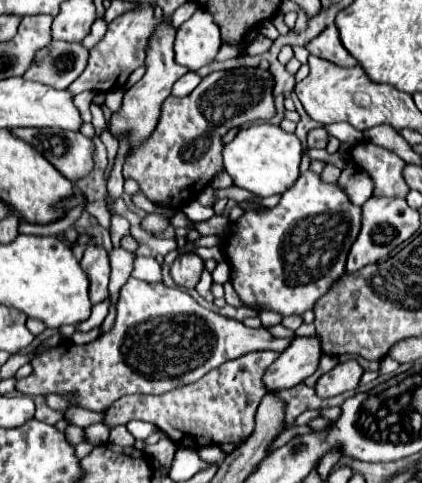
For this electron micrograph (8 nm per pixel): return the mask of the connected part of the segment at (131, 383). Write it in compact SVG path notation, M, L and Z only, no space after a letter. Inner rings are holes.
M131 277L123 287L119 301L115 305L117 315L113 329L99 335L95 341L85 345L75 345L65 341L65 345L49 347L39 351L31 359L33 373L17 381L17 391L25 395L47 395L47 393L75 393L75 403L89 411L105 411L117 399L135 393L161 395L175 387L199 381L211 369L223 365L229 359L237 359L251 351L277 351L287 349L291 339L277 339L267 329L245 327L237 319L227 319L211 309L201 307L189 293L181 289L171 289L163 283L147 283Z

